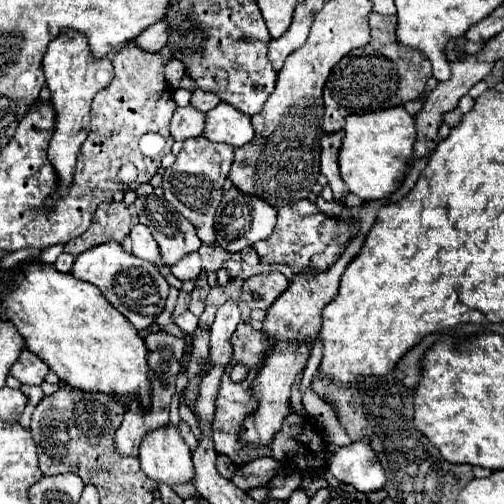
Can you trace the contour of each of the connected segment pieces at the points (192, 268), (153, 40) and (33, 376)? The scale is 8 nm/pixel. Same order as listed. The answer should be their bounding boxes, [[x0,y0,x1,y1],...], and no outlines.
[[170,253,202,281],[134,21,168,53],[10,349,48,385]]

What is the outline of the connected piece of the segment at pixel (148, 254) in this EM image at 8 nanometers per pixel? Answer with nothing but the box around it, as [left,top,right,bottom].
[130,223,162,265]

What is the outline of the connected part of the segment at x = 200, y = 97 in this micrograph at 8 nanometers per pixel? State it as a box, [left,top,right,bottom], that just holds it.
[190,89,220,113]

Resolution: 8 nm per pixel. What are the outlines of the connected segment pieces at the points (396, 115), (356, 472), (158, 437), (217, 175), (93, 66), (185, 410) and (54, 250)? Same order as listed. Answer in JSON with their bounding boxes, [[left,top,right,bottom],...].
[[338,107,416,201],[328,439,386,493],[138,425,194,487],[162,137,232,243],[44,31,112,207],[179,394,202,440],[36,245,64,265]]

